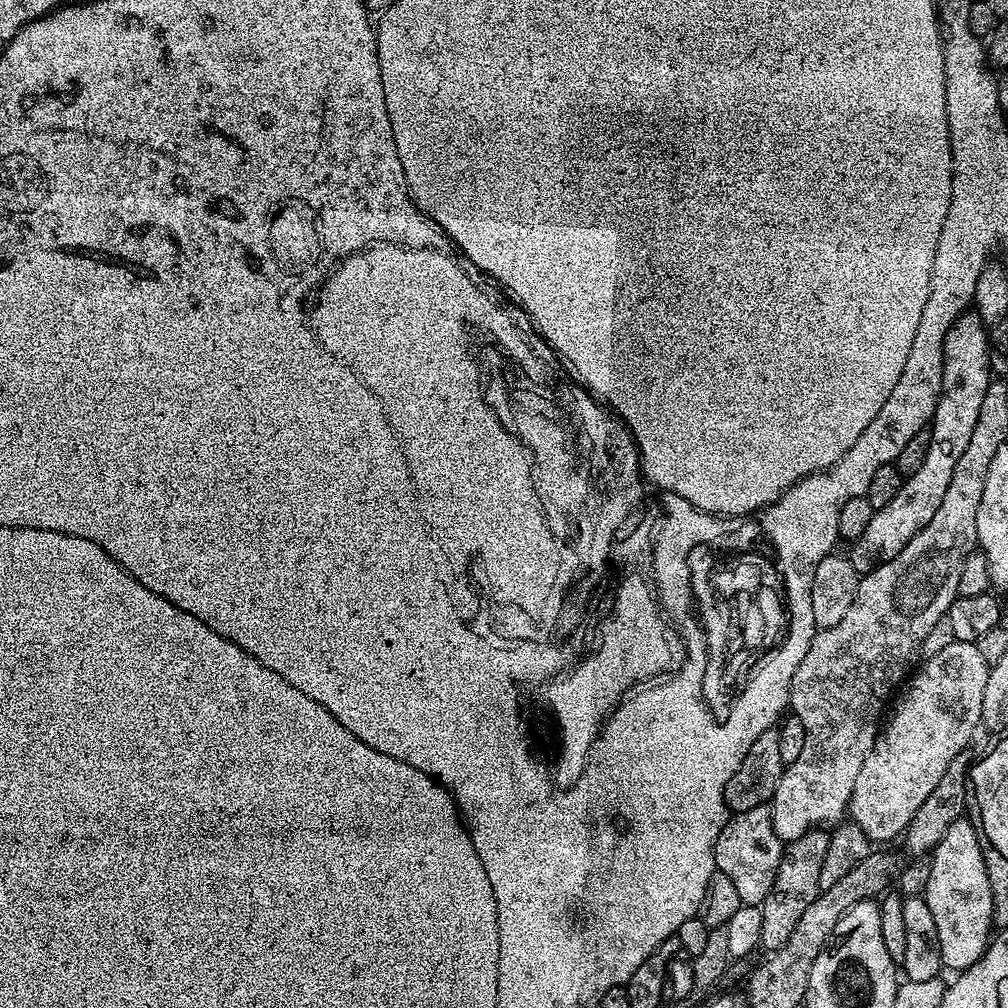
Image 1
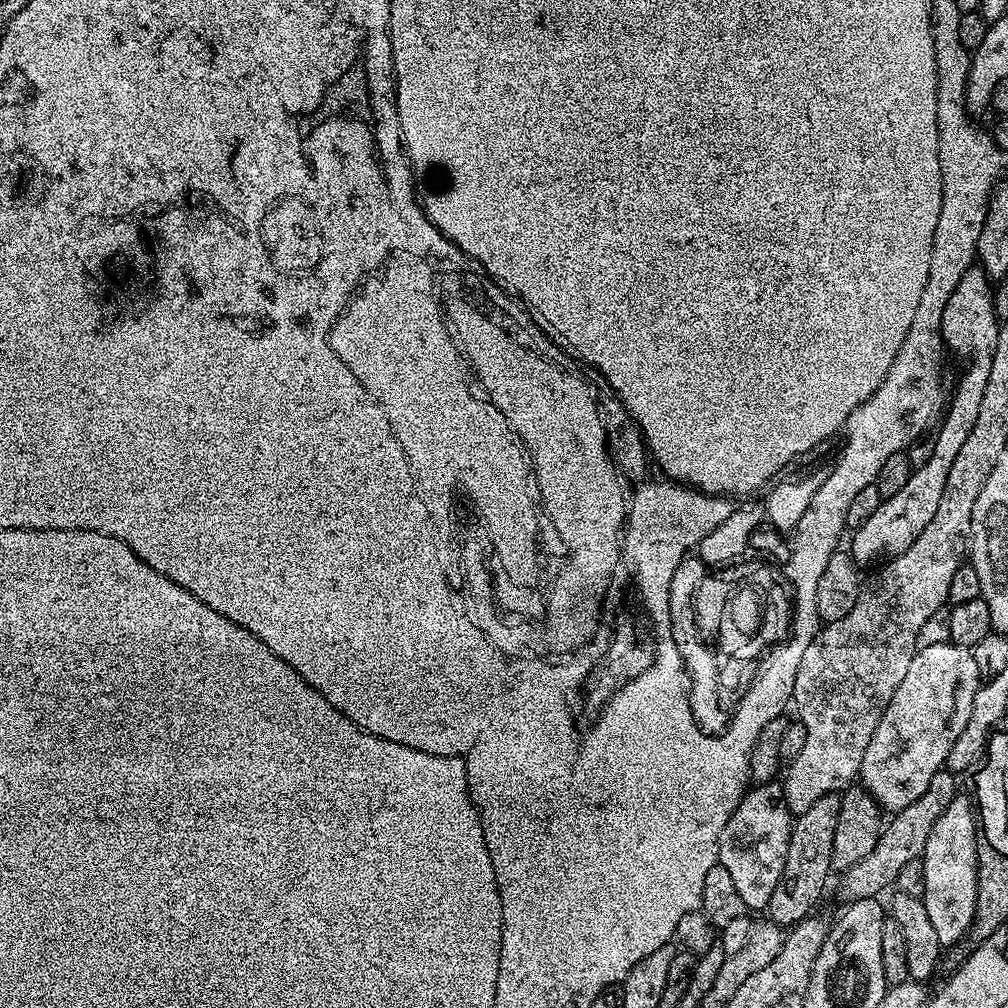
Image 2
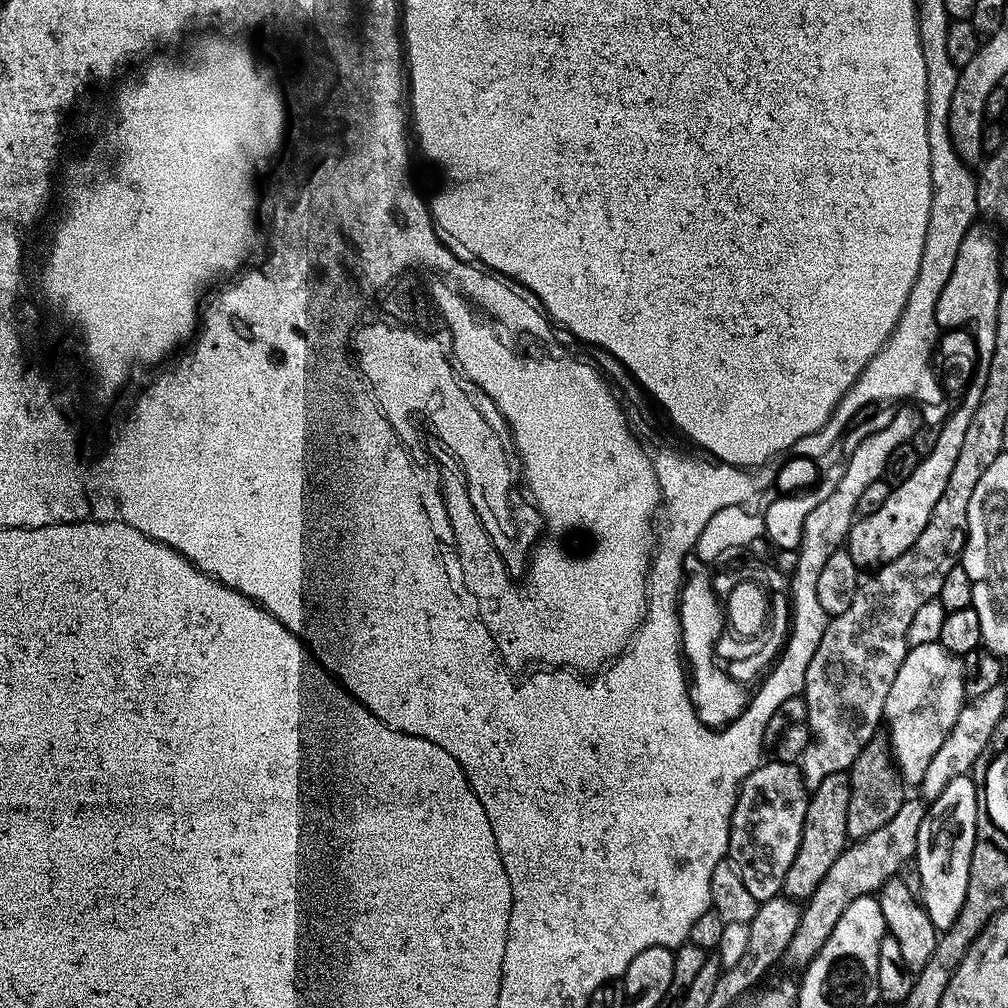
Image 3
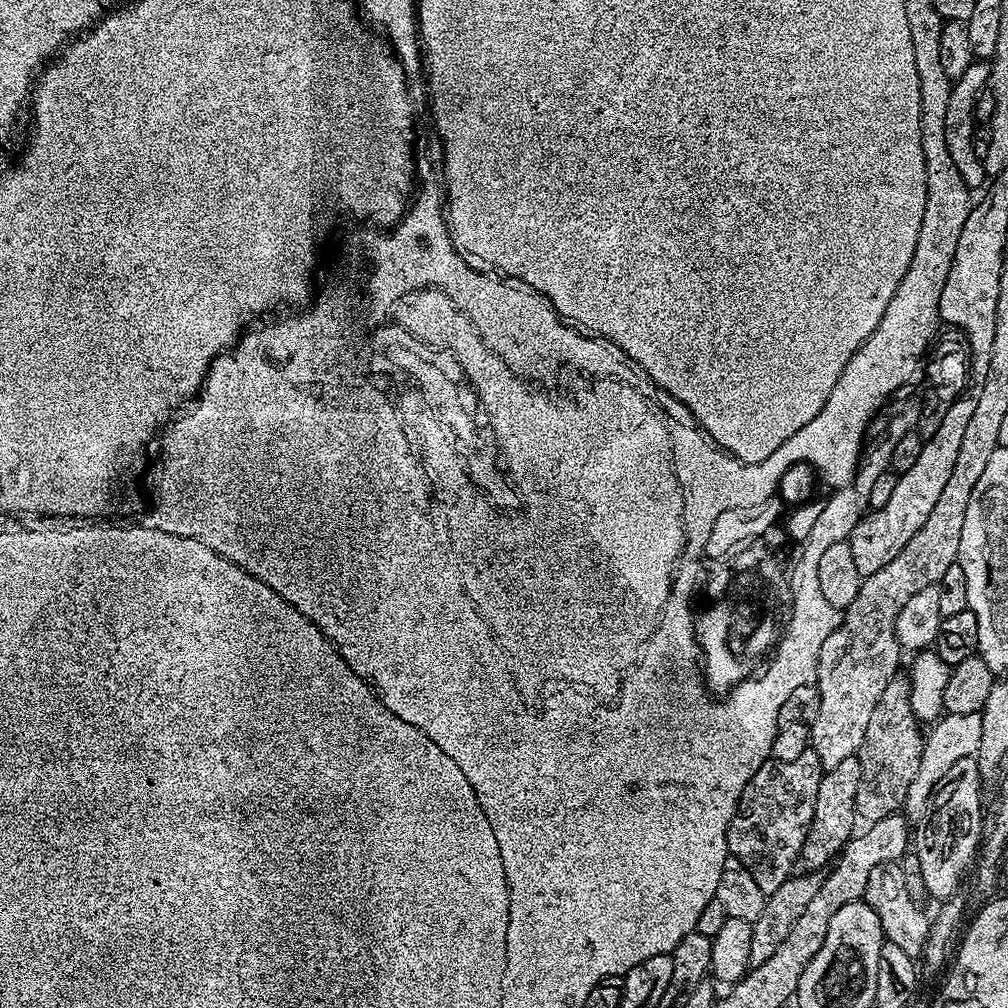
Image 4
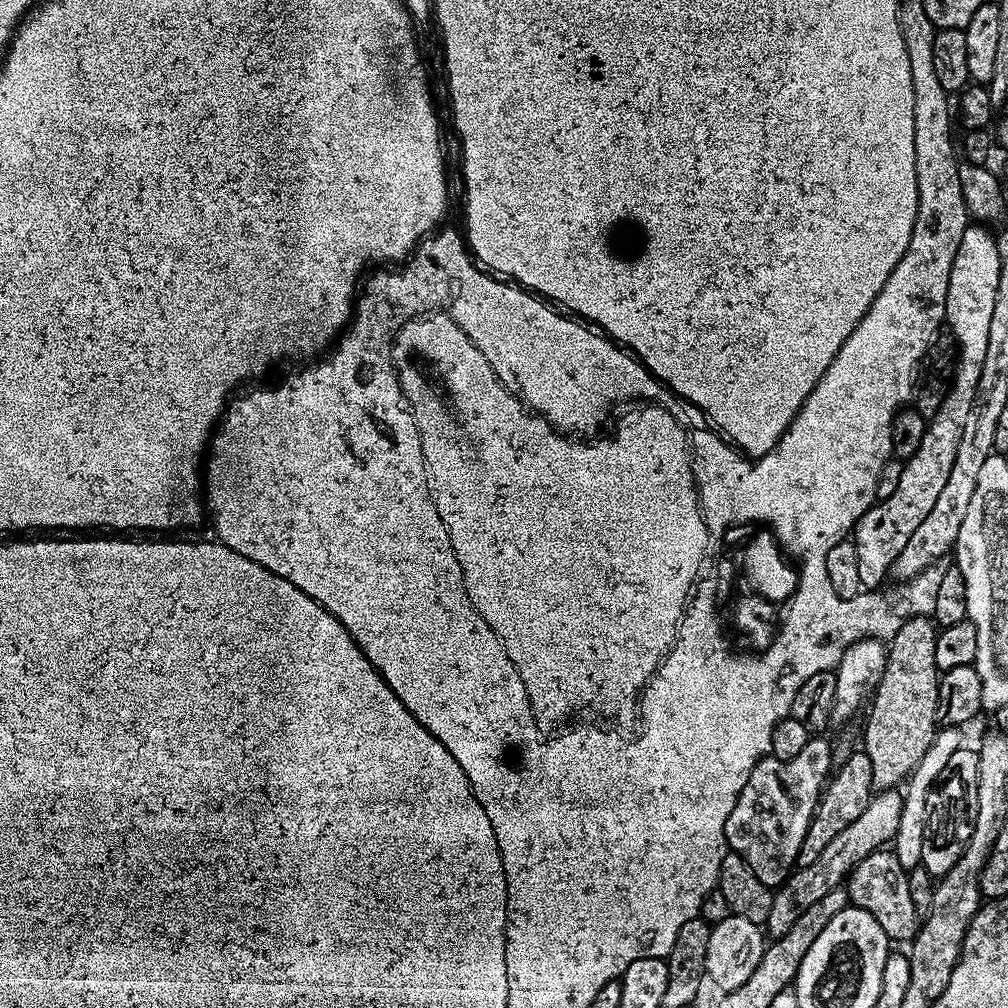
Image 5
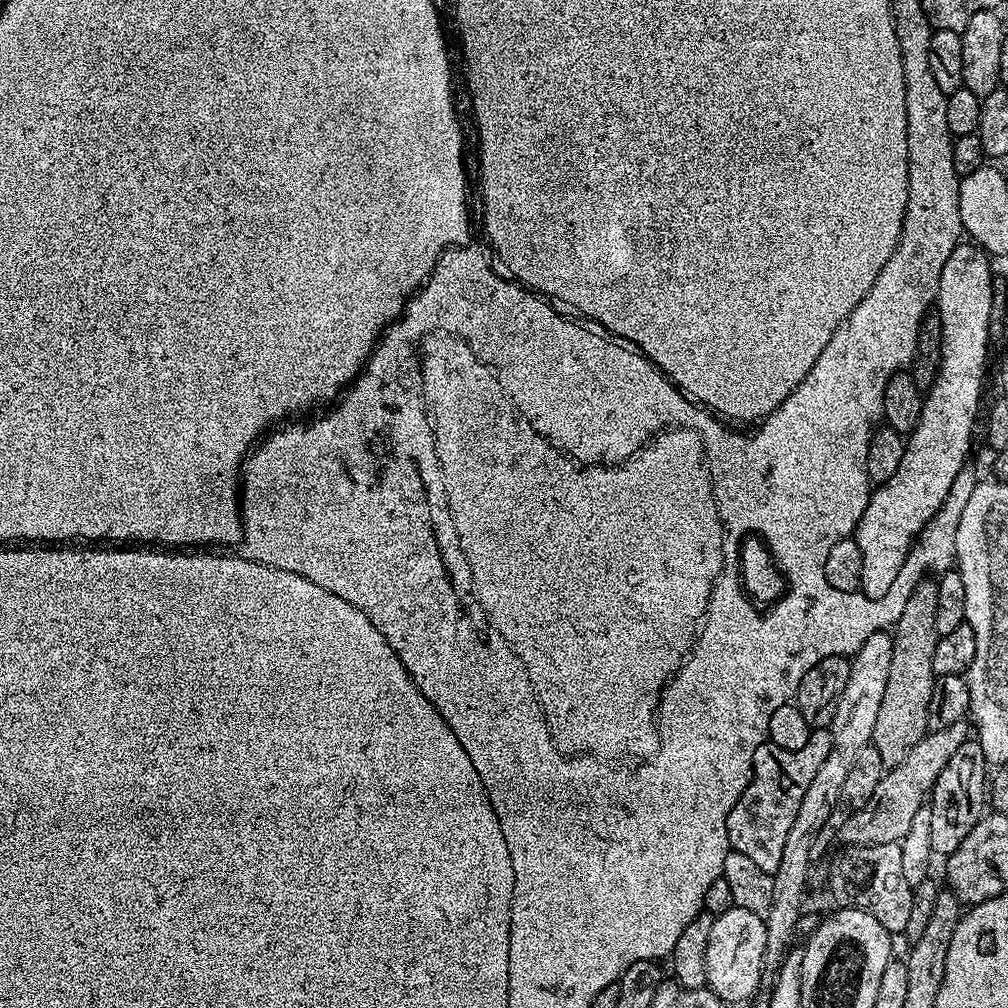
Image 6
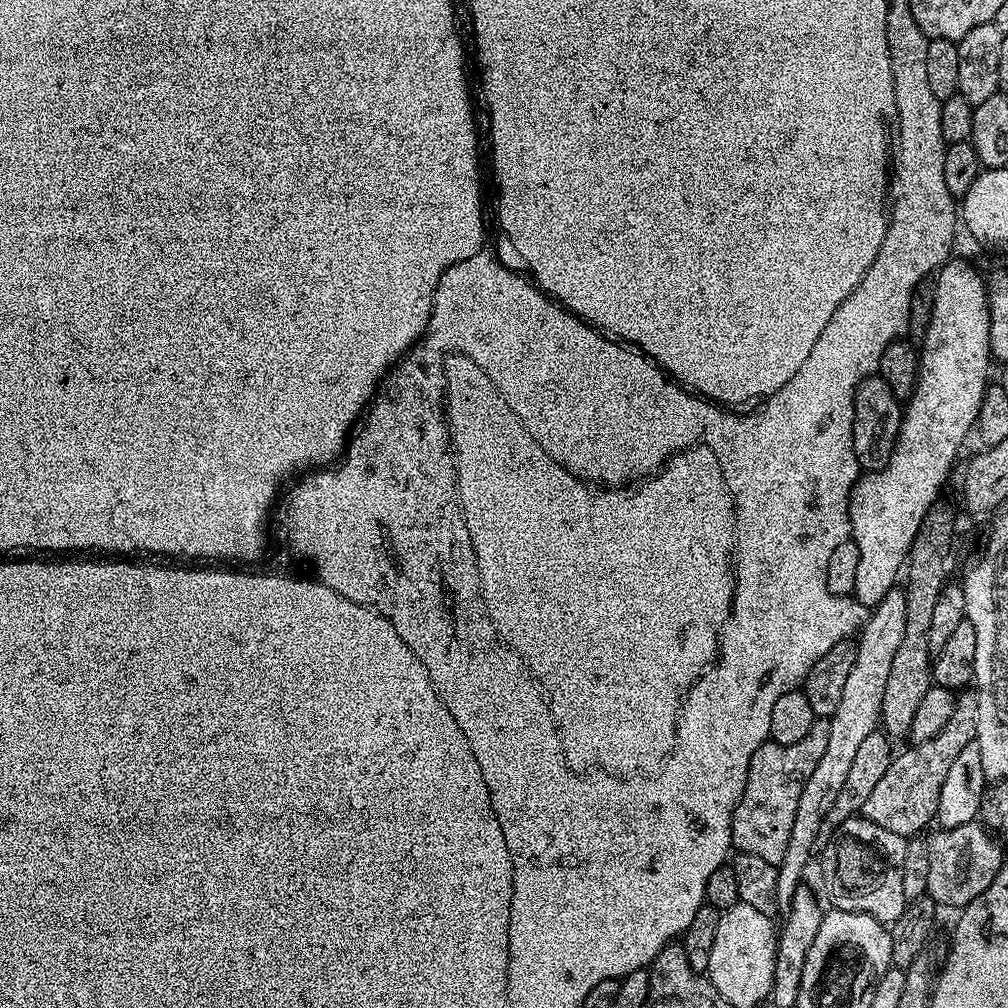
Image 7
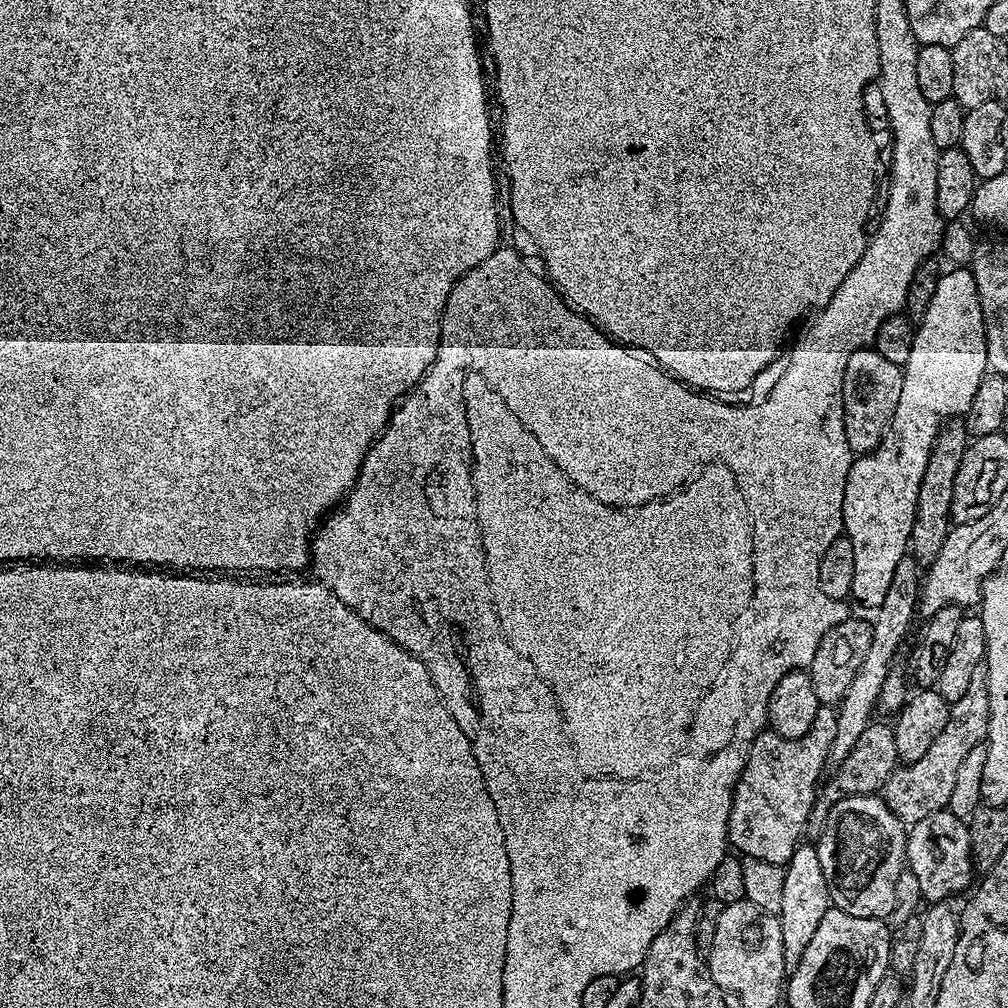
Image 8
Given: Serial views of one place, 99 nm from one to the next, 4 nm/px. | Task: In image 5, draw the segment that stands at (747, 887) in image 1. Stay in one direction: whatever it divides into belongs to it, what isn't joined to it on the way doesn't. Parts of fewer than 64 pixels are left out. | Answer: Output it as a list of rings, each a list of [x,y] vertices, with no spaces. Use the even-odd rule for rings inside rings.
[[[809,738],[804,747],[795,758],[789,760],[780,760],[778,757],[771,754],[764,757],[763,760],[758,761],[754,766],[754,770],[750,774],[750,778],[746,782],[746,786],[742,786],[742,794],[738,794],[738,802],[734,802],[734,810],[730,810],[730,818],[726,818],[726,826],[724,827],[724,842],[731,851],[737,852],[741,858],[746,862],[746,866],[750,866],[750,870],[754,870],[755,876],[764,883],[767,888],[773,890],[780,887],[789,876],[792,875],[794,869],[797,867],[796,859],[800,853],[802,842],[808,833],[808,827],[812,821],[812,815],[816,812],[816,806],[820,802],[820,794],[825,787],[826,781],[829,779],[830,773],[834,768],[834,760],[832,764],[832,748],[824,740],[816,740],[816,738]]]

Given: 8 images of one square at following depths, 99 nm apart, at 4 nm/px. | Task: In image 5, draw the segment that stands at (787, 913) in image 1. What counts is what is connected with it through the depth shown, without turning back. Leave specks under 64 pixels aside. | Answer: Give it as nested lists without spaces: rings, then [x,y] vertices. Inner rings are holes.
[[[856,750],[856,752],[850,753],[841,764],[839,761],[838,767],[831,773],[826,787],[821,791],[820,802],[816,806],[815,814],[812,815],[808,833],[796,859],[797,865],[810,866],[810,862],[814,862],[814,858],[818,858],[818,854],[822,854],[822,850],[826,850],[827,844],[841,830],[846,830],[846,826],[850,826],[850,822],[854,822],[858,818],[858,814],[862,814],[862,810],[866,810],[868,801],[872,799],[873,795],[870,758],[863,750]]]

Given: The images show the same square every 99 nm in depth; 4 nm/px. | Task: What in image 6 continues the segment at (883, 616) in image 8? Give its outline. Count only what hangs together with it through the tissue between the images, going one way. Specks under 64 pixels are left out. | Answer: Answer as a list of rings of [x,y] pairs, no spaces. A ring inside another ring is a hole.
[[[881,630],[870,634],[870,638],[866,638],[855,656],[851,657],[850,678],[846,682],[846,690],[842,690],[842,698],[838,698],[838,710],[830,725],[830,754],[826,754],[826,762],[822,762],[818,774],[814,774],[810,781],[810,787],[802,798],[802,806],[798,806],[798,814],[794,817],[794,826],[790,826],[790,835],[786,838],[786,847],[782,849],[778,870],[772,873],[774,902],[770,902],[770,910],[764,917],[766,954],[764,975],[760,978],[761,989],[771,990],[774,986],[776,971],[784,961],[784,953],[789,951],[792,938],[798,934],[800,918],[805,911],[804,891],[808,888],[808,871],[812,868],[812,847],[818,844],[821,830],[829,827],[828,819],[831,818],[836,803],[841,803],[846,774],[850,774],[850,766],[854,766],[858,750],[872,742],[874,722],[878,718],[879,708],[882,707],[882,694],[886,694],[886,678],[890,678],[890,654],[894,654],[892,633]]]

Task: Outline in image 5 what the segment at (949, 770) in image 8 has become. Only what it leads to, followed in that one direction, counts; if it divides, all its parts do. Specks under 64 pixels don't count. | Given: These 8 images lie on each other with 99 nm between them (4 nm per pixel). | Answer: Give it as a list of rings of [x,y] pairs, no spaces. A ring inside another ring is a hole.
[[[880,790],[873,795],[868,801],[866,810],[862,810],[862,814],[858,814],[858,818],[854,822],[850,822],[850,826],[846,826],[846,830],[841,830],[829,844],[826,850],[822,850],[822,854],[818,854],[818,858],[814,858],[814,862],[810,862],[810,866],[799,866],[793,871],[792,875],[775,889],[772,894],[772,905],[770,906],[770,914],[766,921],[766,932],[769,937],[775,938],[786,934],[786,930],[790,930],[790,926],[794,926],[794,922],[798,922],[805,910],[810,910],[810,906],[814,906],[814,902],[818,902],[825,894],[830,894],[830,890],[841,887],[847,881],[851,871],[858,862],[862,862],[862,858],[866,858],[872,852],[881,851],[894,837],[898,834],[898,821],[902,819],[902,802],[903,795],[896,790]]]

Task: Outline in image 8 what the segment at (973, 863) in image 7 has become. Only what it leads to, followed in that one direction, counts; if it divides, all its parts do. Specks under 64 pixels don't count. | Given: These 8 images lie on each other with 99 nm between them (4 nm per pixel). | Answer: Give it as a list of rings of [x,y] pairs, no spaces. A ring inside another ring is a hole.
[[[947,810],[935,812],[922,818],[922,822],[911,825],[907,834],[906,868],[914,874],[914,878],[918,878],[918,890],[925,901],[944,900],[948,896],[960,896],[969,891],[973,883],[974,865],[970,834],[963,819]]]

